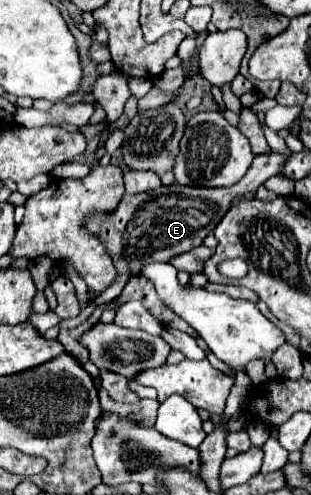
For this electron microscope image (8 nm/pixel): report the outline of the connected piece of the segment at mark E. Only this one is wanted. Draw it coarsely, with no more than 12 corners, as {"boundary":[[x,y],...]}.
{"boundary":[[258,154],[230,188],[172,184],[86,216],[118,276],[200,246],[236,196],[288,158]]}

